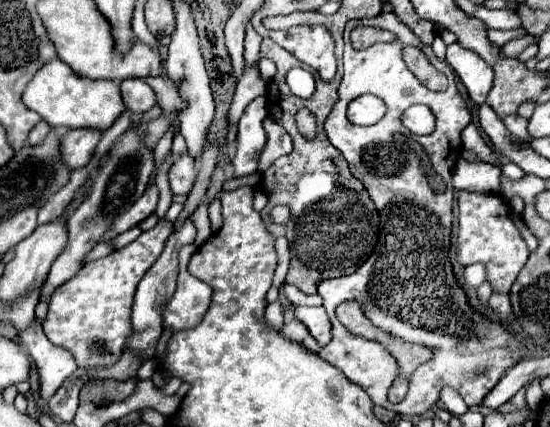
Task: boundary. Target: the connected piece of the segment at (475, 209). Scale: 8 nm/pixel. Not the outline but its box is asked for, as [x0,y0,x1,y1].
[457,193,529,291]

